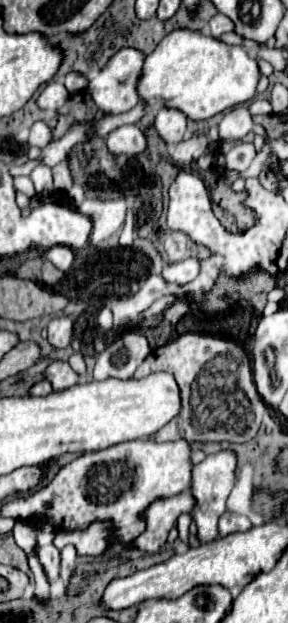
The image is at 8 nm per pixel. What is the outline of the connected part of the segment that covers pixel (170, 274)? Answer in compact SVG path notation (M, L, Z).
M188 258L188 260L182 260L182 262L166 264L164 270L162 270L162 278L170 284L186 284L192 278L196 278L198 272L200 272L200 260Z

